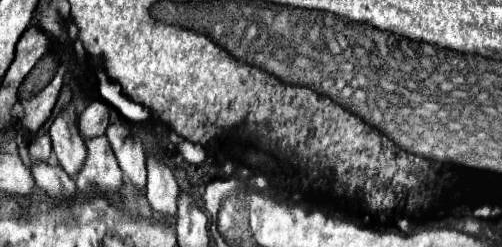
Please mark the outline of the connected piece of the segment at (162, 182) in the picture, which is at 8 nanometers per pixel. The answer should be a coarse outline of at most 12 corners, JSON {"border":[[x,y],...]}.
{"border":[[148,157],[146,197],[164,217],[176,215],[178,183],[162,159]]}

